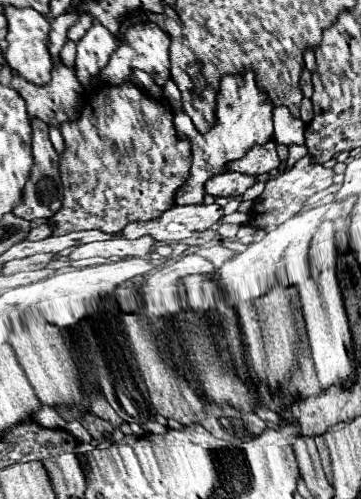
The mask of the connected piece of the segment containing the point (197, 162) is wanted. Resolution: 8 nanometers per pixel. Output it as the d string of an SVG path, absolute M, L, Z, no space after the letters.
M245 69L237 75L225 75L221 79L219 95L217 95L217 123L201 135L191 117L185 111L175 113L175 129L179 135L187 135L191 139L191 151L193 151L193 165L191 165L191 177L187 183L177 191L175 203L177 205L201 205L205 191L203 185L209 177L223 173L223 167L231 159L239 159L239 155L245 155L253 145L263 145L273 139L273 103L267 97L267 93L257 85L257 77L251 69Z

